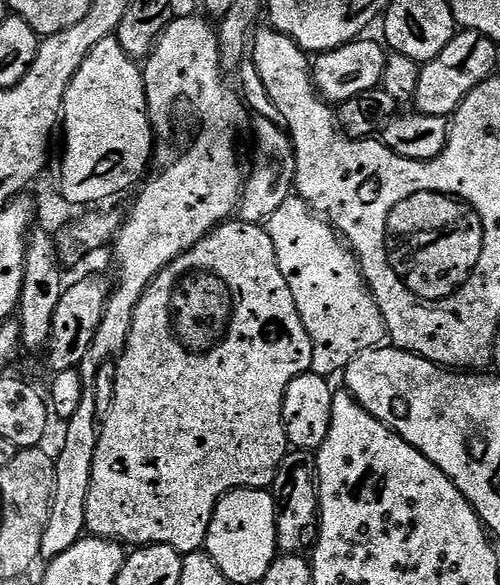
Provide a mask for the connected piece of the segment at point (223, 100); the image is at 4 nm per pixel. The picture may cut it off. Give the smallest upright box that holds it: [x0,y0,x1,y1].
[40,17,242,560]

